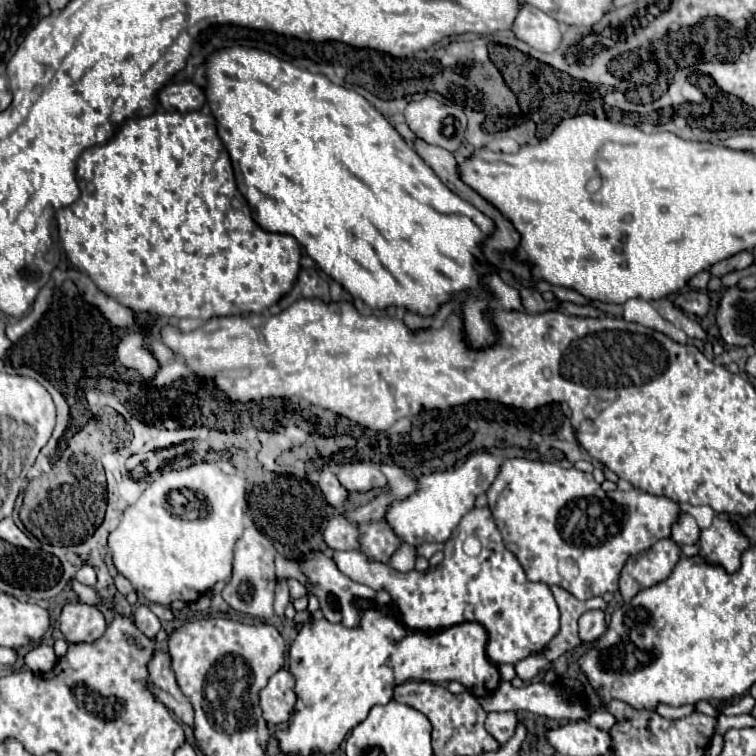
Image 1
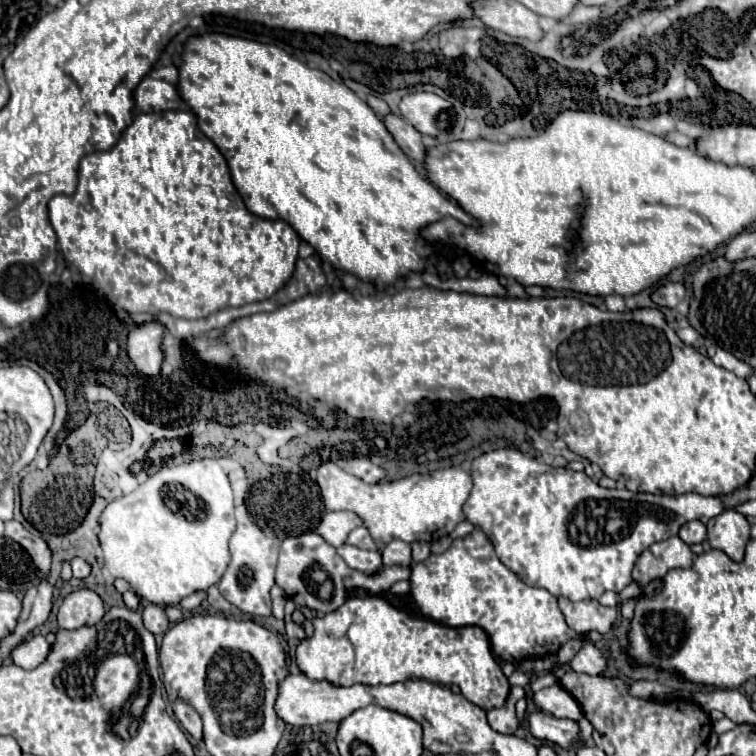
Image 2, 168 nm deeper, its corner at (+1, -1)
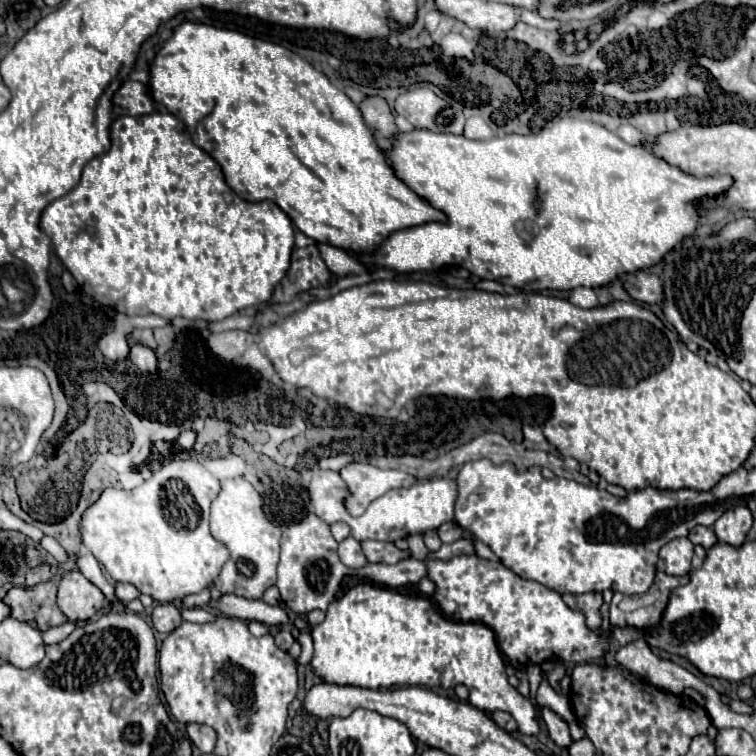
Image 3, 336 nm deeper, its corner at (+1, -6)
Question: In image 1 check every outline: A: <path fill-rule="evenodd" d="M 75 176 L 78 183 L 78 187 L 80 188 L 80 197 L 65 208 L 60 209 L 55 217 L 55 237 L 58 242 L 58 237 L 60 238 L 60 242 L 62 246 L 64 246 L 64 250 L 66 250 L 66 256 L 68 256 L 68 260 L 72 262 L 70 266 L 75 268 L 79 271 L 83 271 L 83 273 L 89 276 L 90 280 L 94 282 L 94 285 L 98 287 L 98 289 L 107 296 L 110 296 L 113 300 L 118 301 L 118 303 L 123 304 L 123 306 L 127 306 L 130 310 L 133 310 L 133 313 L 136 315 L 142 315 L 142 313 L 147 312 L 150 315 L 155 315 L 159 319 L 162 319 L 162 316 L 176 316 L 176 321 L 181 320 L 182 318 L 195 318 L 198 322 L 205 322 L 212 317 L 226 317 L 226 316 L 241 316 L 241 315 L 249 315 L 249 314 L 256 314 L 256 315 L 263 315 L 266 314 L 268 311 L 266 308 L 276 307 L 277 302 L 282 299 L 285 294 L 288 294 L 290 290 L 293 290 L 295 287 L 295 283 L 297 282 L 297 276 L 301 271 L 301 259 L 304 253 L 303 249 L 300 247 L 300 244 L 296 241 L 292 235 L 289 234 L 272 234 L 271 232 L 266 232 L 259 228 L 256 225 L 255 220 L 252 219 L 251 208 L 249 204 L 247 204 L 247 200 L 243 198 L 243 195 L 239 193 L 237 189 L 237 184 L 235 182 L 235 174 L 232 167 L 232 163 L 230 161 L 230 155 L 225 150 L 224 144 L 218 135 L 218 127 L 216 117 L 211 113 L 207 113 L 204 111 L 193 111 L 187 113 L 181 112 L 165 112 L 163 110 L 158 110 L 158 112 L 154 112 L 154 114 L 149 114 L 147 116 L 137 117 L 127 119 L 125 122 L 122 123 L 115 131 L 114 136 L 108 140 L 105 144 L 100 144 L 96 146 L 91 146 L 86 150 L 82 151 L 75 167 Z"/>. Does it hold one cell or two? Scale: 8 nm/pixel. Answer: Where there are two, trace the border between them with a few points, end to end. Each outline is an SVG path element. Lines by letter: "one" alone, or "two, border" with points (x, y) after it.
A: one

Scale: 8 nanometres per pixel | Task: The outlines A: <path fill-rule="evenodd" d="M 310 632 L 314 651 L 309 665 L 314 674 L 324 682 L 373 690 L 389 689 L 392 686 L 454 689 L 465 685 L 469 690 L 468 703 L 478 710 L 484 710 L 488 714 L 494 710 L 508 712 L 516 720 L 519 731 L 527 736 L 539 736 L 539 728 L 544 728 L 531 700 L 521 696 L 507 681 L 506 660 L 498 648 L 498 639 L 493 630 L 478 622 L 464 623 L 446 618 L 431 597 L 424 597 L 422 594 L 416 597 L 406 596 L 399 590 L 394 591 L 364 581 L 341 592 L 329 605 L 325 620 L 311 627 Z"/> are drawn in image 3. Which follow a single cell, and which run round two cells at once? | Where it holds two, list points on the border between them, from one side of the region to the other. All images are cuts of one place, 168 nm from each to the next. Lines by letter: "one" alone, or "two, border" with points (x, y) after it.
A: one

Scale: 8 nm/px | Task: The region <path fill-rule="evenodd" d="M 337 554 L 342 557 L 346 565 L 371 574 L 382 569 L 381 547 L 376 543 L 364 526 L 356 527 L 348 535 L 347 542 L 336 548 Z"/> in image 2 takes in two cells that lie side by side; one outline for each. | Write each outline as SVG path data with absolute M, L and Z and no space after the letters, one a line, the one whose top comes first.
M364 526L353 529L353 531L349 533L346 543L354 545L354 547L359 547L360 549L381 552L381 547L371 538L371 534L369 534L368 529Z
M346 543L336 548L337 554L342 557L346 565L361 571L361 573L371 574L382 569L382 554L378 551L360 549Z

